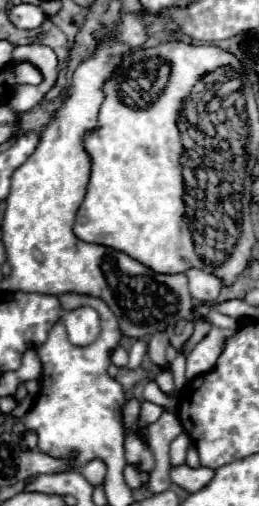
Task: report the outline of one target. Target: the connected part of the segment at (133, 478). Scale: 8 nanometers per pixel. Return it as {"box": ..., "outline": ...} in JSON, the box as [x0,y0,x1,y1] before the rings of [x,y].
{"box":[123,466,149,488],"outline":[[[125,466],[123,476],[125,476],[125,482],[127,482],[129,488],[139,488],[141,484],[145,484],[145,482],[149,480],[149,476],[147,476],[147,474],[139,474],[139,472],[135,470],[135,466]]]}

